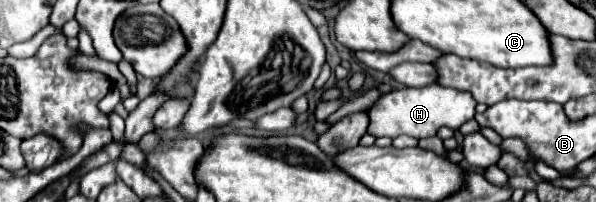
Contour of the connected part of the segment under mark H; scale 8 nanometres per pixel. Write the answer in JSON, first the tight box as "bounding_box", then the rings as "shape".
{"bounding_box":[366,84,477,138],"shape":[[[430,84],[424,88],[400,88],[380,96],[376,104],[366,110],[370,118],[368,134],[388,136],[388,138],[396,138],[400,134],[408,134],[414,138],[428,138],[428,136],[434,136],[440,126],[458,130],[464,122],[474,118],[476,106],[477,102],[470,92],[444,88],[440,84]]]}

